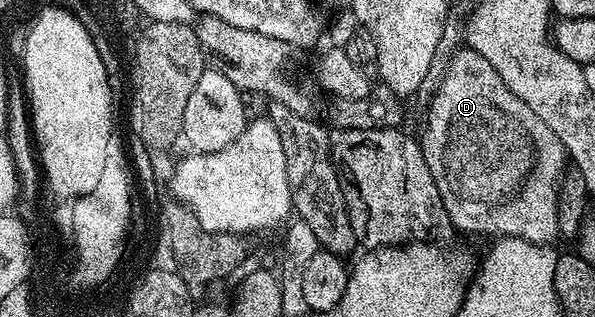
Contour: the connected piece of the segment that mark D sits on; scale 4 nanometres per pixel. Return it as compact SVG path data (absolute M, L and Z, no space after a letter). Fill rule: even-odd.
M460 48L448 63L448 71L428 106L424 135L419 135L418 141L453 227L468 234L489 234L492 240L521 238L539 246L555 243L555 238L561 237L560 195L566 174L564 145L539 116L534 116L502 84L502 76L494 72L486 56L471 48Z

